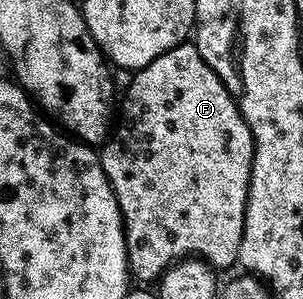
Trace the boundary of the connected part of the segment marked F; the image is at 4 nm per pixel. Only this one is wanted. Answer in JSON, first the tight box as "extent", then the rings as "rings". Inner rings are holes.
{"extent":[98,43,255,283],"rings":[[[193,43],[178,45],[157,55],[157,59],[153,59],[153,63],[149,63],[135,73],[133,83],[130,84],[118,106],[117,117],[117,124],[98,150],[98,155],[101,167],[113,187],[113,195],[117,195],[117,207],[123,216],[123,230],[127,240],[127,268],[131,270],[132,278],[139,283],[158,282],[169,266],[176,265],[184,258],[205,261],[219,271],[229,268],[231,264],[234,266],[239,259],[255,144],[253,135],[249,131],[237,103],[225,87],[223,77],[217,71],[213,71],[213,67],[209,67],[209,63],[205,63],[205,59],[201,59],[201,51],[197,51],[197,47]]]}

